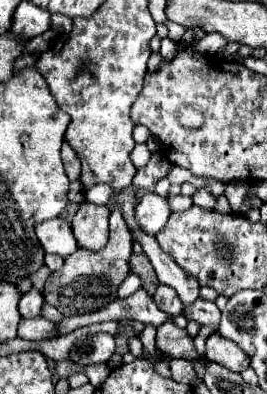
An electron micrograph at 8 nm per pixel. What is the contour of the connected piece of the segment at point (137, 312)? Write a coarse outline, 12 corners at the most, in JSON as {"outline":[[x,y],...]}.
{"outline":[[141,287],[95,313],[65,317],[61,331],[135,319],[159,327],[171,315],[159,311]]}

